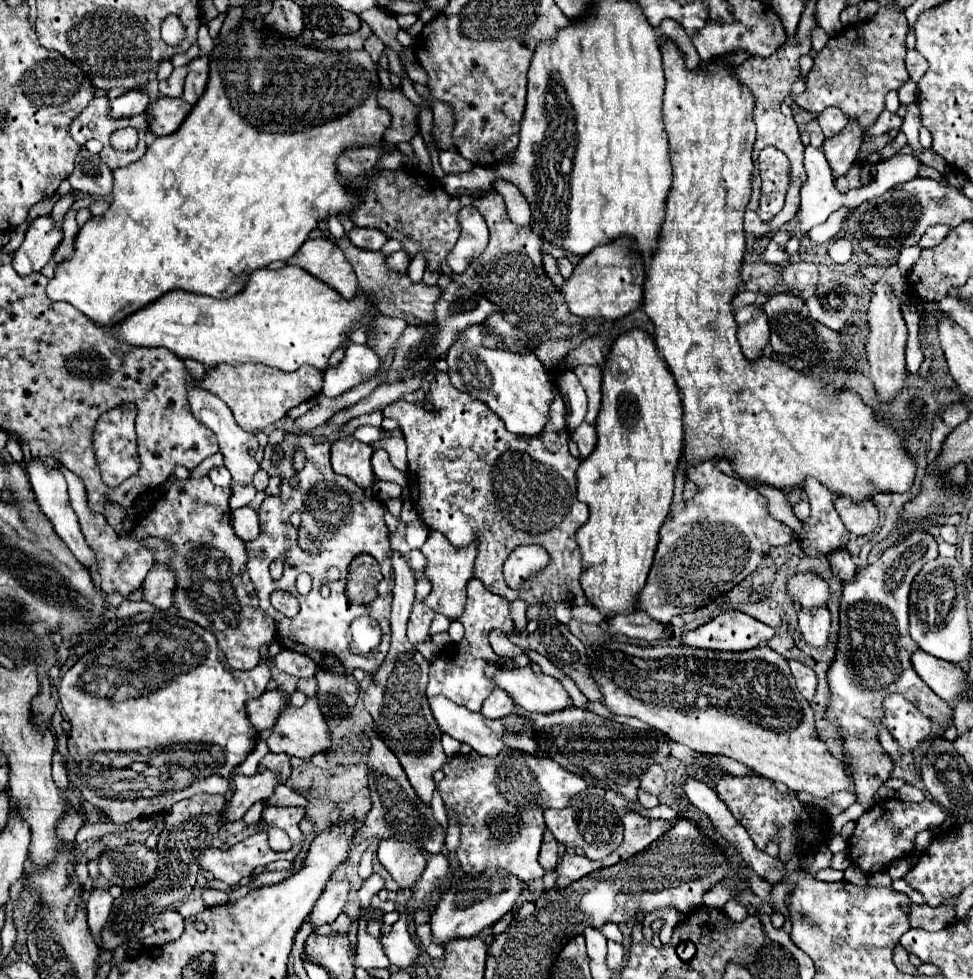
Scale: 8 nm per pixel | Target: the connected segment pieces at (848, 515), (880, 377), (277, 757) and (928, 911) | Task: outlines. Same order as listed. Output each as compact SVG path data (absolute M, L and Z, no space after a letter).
M839 496L835 500L835 508L837 508L845 528L855 536L875 532L875 528L879 524L879 512L877 512L877 506L873 504L871 498L861 500L861 502L853 502L847 496Z
M881 282L875 284L867 316L869 316L869 326L871 326L871 334L869 334L869 340L867 340L867 360L869 360L869 366L871 366L869 378L873 380L877 400L879 402L891 402L905 386L905 376L907 376L907 370L905 370L907 326L905 326L905 320L903 320L903 314L901 314L901 304L887 284L881 284Z
M269 752L261 762L259 762L259 772L263 770L275 770L279 774L279 782L285 784L289 774L291 774L291 758L287 754L273 754Z
M953 902L939 908L931 908L927 904L923 906L913 904L909 912L909 920L911 920L911 928L921 928L930 932L939 931L955 920Z

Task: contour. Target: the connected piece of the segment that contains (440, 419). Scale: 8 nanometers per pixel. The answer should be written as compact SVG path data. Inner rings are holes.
M437 372L431 382L433 410L427 412L423 404L409 404L405 400L395 402L383 410L387 418L395 418L401 424L401 432L407 442L407 486L411 502L419 512L419 518L431 528L449 538L457 548L465 548L477 542L475 578L479 578L487 590L499 594L509 601L517 599L527 604L555 606L567 602L569 606L585 606L587 598L579 586L581 576L581 554L575 542L575 532L587 522L589 508L577 500L577 478L575 472L581 464L579 458L569 454L569 430L565 424L565 402L557 396L551 404L551 420L541 436L515 436L505 430L503 422L493 414L485 402L471 398L451 386L445 372ZM539 544L551 554L551 564L523 590L512 590L503 582L503 562L517 546Z

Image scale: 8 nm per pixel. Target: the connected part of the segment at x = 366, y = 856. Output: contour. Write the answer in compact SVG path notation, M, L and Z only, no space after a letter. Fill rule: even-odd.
M374 838L374 843L371 843L368 850L361 857L361 861L358 868L358 874L362 880L366 880L373 874L373 854L375 853L380 843L380 838Z

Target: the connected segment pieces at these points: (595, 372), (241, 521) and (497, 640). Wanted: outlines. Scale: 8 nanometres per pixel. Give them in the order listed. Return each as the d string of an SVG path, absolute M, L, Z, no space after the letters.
M575 366L573 372L577 374L577 378L589 398L589 412L587 412L585 420L589 424L595 424L597 412L601 408L601 368L599 366Z
M243 506L239 510L233 510L231 512L231 522L233 522L235 534L243 542L251 542L259 536L259 518L257 518L257 512L253 508Z
M493 630L493 632L489 634L489 642L491 642L491 648L495 650L495 654L499 654L499 656L515 658L515 656L519 656L519 654L525 654L525 650L519 648L519 646L515 646L515 644L509 640L509 636L507 636L505 632L501 632L501 630Z

